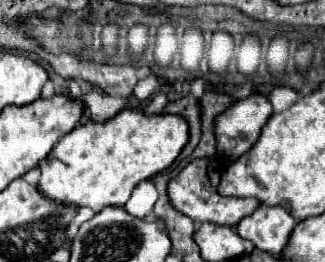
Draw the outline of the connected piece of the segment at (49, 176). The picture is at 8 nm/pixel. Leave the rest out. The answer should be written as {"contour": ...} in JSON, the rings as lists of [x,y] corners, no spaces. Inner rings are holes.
{"contour":[[[124,108],[106,124],[88,120],[66,134],[38,164],[42,168],[38,188],[52,200],[90,206],[94,212],[100,212],[104,206],[124,206],[136,184],[166,170],[188,140],[188,124],[182,116]]]}

